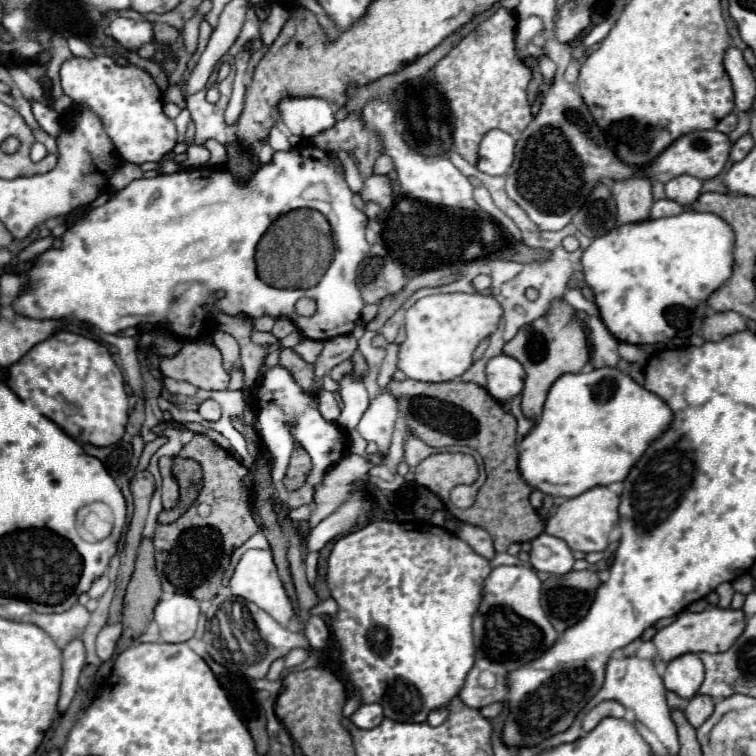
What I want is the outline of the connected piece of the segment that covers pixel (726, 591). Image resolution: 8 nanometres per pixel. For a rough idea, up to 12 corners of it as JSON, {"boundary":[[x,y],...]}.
{"boundary":[[728,582],[716,588],[720,596],[720,608],[730,606],[730,598],[734,594],[732,584]]}

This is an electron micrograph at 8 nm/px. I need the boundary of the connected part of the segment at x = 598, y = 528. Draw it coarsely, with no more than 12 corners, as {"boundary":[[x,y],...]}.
{"boundary":[[596,486],[566,500],[546,532],[572,550],[602,552],[620,496]]}

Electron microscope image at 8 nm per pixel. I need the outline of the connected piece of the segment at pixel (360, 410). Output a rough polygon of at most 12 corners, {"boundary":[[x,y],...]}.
{"boundary":[[340,380],[344,402],[338,424],[354,430],[370,404],[362,380]]}

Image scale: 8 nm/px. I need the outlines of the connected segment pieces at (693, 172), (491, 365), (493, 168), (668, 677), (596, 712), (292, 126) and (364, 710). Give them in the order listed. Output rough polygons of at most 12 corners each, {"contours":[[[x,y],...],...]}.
{"contours":[[[718,130],[678,138],[646,174],[668,180],[710,180],[730,154]],[[500,354],[486,366],[486,390],[510,402],[524,388],[524,368]],[[490,130],[480,144],[478,170],[506,174],[516,140]],[[692,652],[666,664],[668,690],[692,698],[704,680],[702,660]],[[604,700],[582,720],[590,732],[602,718],[624,718],[626,708],[620,702]],[[286,98],[282,122],[300,138],[336,124],[322,98]],[[362,704],[350,720],[376,728],[384,720],[380,704]]]}

